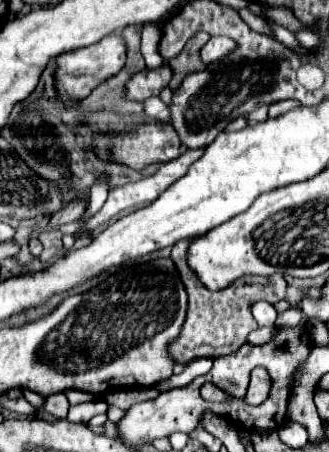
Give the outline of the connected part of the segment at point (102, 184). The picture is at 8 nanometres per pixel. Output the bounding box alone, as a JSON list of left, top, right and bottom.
[82,175,110,219]

